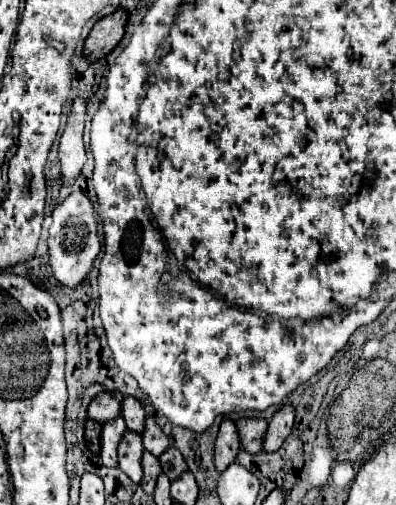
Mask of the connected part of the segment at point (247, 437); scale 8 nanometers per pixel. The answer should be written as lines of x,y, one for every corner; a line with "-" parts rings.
252,417
252,419
238,419
236,427
238,427
238,433
240,433
240,443
242,443
244,451
260,453
268,421
266,419
256,419
256,417

